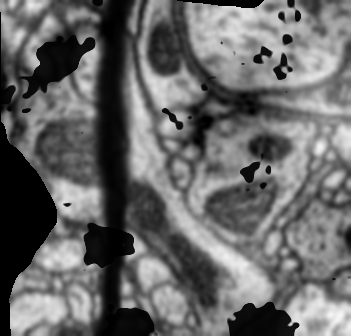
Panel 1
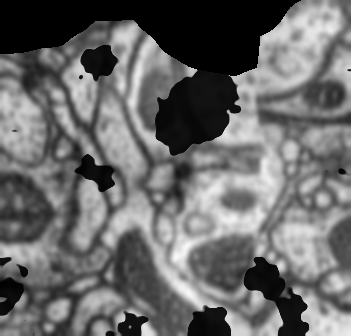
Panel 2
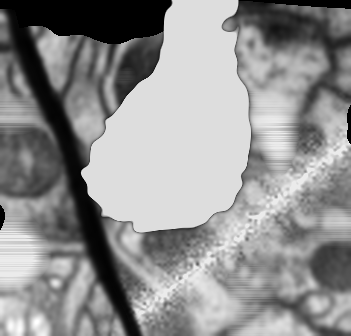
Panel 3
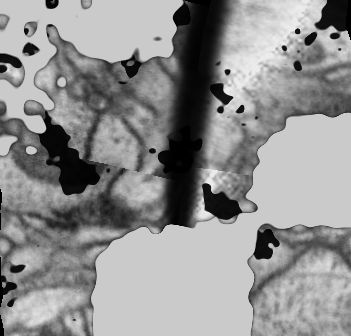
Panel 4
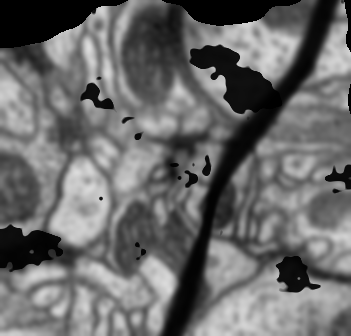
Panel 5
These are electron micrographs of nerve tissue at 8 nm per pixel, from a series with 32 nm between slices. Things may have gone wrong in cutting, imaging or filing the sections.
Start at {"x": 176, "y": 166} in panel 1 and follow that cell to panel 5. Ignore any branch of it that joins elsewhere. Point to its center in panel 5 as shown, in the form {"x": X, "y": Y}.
{"x": 159, "y": 204}

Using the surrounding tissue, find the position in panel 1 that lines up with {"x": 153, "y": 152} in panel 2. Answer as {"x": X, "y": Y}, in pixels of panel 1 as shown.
{"x": 159, "y": 98}

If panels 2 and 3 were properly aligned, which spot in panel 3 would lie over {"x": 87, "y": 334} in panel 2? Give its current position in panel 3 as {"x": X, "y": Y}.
{"x": 89, "y": 294}

